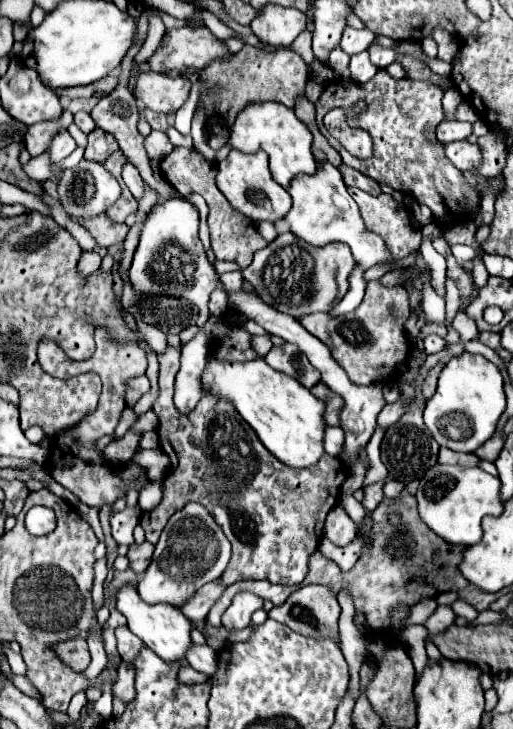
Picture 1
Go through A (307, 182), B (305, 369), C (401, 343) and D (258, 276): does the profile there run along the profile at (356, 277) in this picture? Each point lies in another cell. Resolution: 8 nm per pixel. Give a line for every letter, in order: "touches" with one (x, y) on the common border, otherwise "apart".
A: touches (361, 264)
B: apart
C: touches (355, 308)
D: touches (347, 288)

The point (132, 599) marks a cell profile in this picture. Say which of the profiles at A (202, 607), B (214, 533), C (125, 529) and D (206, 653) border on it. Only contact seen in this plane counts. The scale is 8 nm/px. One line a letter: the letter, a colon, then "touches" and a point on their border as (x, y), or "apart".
A: touches (185, 616)
B: touches (153, 603)
C: apart
D: touches (187, 652)

